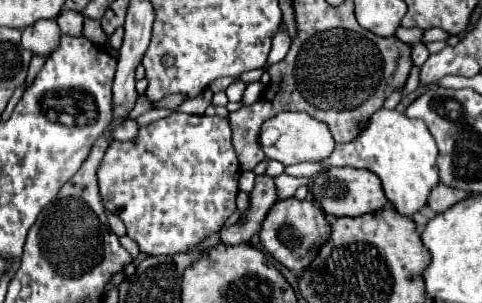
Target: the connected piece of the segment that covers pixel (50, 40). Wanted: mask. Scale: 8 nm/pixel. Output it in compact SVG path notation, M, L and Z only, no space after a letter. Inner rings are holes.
M42 19L22 29L22 45L36 55L50 55L60 43L60 29L54 19Z

